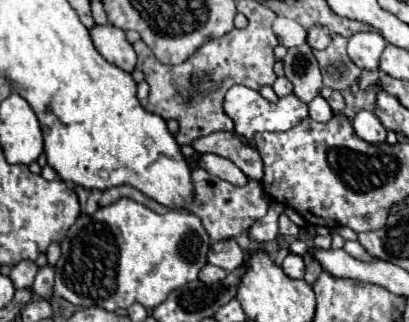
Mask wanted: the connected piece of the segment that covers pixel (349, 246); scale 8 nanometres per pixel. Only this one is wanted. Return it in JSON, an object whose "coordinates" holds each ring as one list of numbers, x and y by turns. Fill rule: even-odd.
{"coordinates":[[345,240,345,244,343,244,343,248,351,254,351,256,355,256,357,260,375,260,375,258,371,258,371,256,367,256,367,252,365,252,365,248,357,242,357,240]]}

